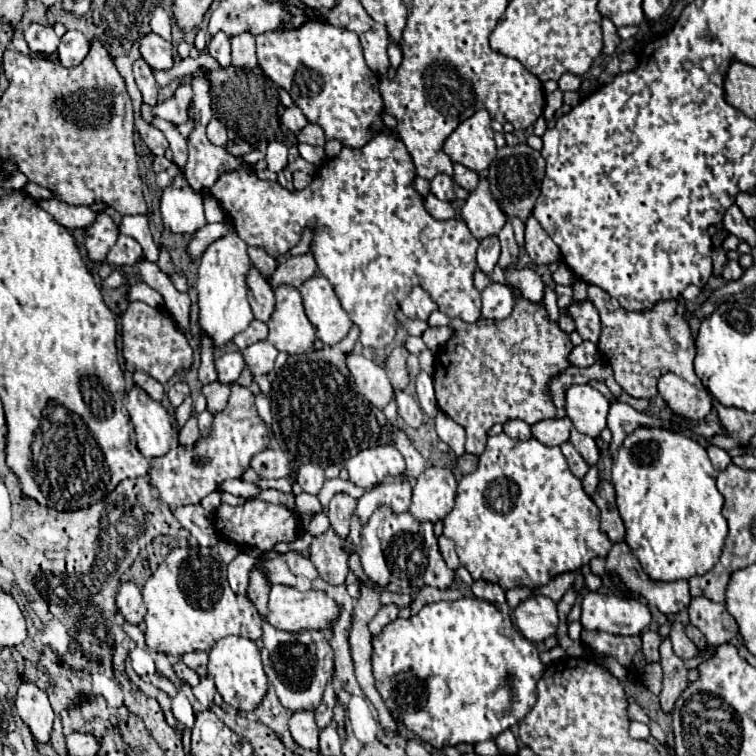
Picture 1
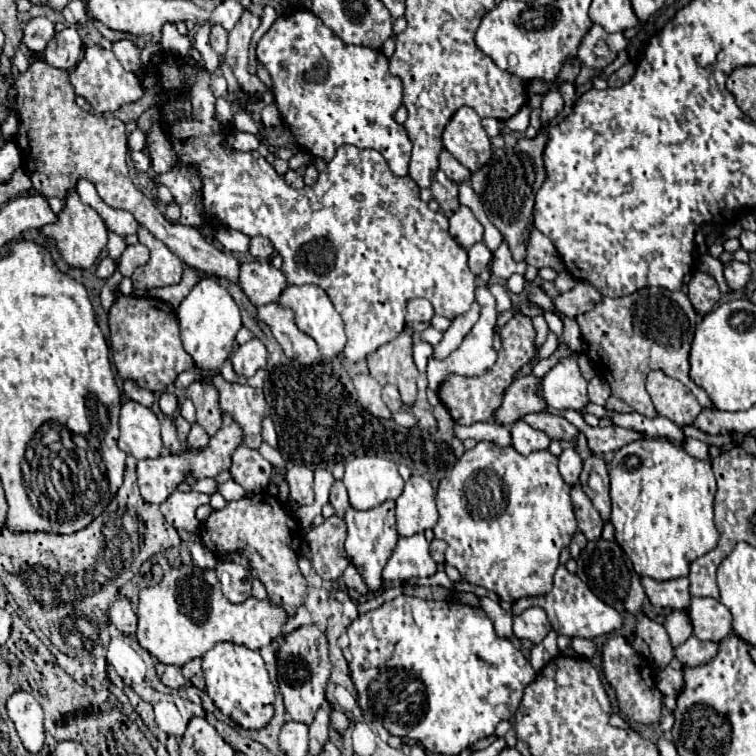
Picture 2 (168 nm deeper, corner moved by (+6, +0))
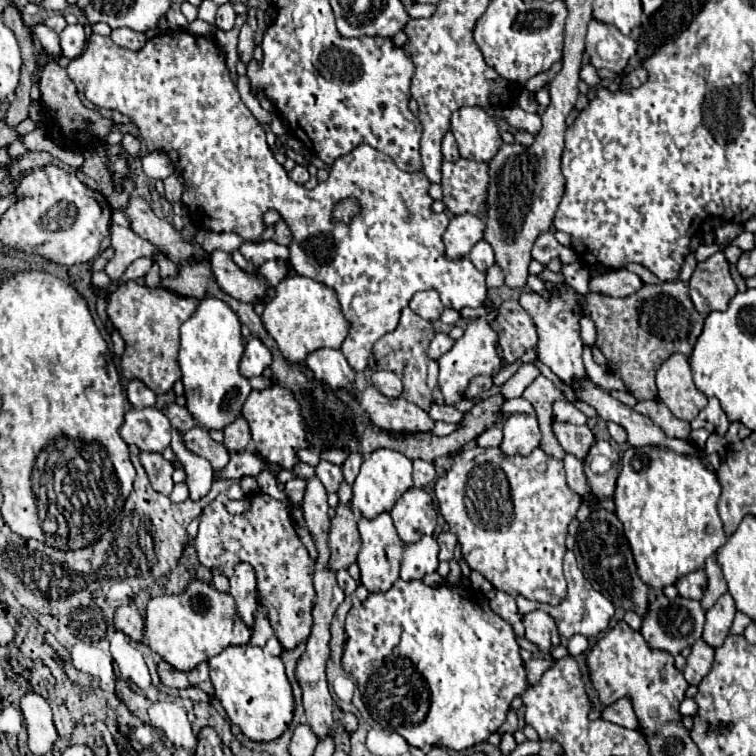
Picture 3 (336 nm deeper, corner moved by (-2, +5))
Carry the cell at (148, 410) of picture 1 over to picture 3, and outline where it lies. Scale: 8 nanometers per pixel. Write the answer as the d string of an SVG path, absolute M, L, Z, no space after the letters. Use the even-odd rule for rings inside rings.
M157 408L129 410L121 436L127 444L135 444L143 452L163 452L171 442L171 424Z

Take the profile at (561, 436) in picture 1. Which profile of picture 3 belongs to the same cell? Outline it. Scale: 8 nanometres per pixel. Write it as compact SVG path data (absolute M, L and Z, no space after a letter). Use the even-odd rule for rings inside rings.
M513 414L503 426L503 442L499 450L505 456L529 456L541 442L537 418L531 414Z

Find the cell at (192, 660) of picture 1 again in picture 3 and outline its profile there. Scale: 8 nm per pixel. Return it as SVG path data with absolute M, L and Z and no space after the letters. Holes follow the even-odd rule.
M205 662L189 672L189 682L191 682L191 686L197 686L203 692L207 692L209 696L213 696L213 686L211 686L211 680L209 680L209 668L207 668Z

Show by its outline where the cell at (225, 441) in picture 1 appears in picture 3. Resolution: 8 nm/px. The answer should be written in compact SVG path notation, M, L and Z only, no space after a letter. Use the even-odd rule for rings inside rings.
M141 452L139 460L141 460L141 464L149 476L151 486L159 494L169 496L173 490L173 480L171 480L171 474L175 470L173 464L169 464L161 454L151 454L151 452Z

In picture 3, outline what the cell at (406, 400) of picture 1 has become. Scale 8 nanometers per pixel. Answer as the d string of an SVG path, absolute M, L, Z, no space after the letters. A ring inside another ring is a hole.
M377 370L377 372L373 372L371 382L373 382L373 386L377 386L377 390L381 394L385 394L389 398L397 398L403 392L403 384L401 384L401 380L393 372Z

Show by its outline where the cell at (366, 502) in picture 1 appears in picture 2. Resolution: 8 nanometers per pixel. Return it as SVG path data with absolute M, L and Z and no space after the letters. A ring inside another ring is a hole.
M385 501L373 509L367 511L357 511L355 507L349 507L345 513L345 521L347 521L347 541L345 541L345 551L351 559L351 563L359 569L359 573L363 575L367 587L371 591L381 587L381 571L383 565L387 561L387 557L391 555L395 541L397 541L397 519L395 519L395 501Z

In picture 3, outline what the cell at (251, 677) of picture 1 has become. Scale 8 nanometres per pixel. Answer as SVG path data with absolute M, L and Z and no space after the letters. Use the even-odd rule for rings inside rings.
M227 646L209 662L209 674L215 688L215 698L225 708L229 720L253 742L277 740L293 720L293 688L285 676L281 658L269 656L259 646Z

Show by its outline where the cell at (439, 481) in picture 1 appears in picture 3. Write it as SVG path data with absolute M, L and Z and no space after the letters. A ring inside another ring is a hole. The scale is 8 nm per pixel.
M421 488L407 490L393 506L391 518L403 544L413 544L421 536L433 534L437 528L433 498Z

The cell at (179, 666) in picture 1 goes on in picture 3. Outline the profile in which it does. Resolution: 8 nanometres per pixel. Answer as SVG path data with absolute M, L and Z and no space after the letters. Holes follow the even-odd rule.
M161 660L161 662L157 664L157 670L159 670L159 678L161 678L161 682L163 682L165 686L171 686L171 688L187 688L187 686L189 686L187 674L171 668L167 662Z

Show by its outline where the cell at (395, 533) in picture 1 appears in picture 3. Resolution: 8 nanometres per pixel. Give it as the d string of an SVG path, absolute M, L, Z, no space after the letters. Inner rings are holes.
M423 536L419 542L405 546L401 560L401 578L417 580L437 570L439 546L433 536Z

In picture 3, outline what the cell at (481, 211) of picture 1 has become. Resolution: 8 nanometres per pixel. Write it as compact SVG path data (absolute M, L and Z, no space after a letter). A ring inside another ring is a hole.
M473 214L453 216L443 234L445 256L449 260L467 256L469 250L483 238L483 230L485 230L485 222Z

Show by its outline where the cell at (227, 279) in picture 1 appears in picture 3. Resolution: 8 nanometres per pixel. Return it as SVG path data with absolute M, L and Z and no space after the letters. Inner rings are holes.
M205 298L201 300L197 312L181 326L181 350L179 350L179 366L183 372L183 386L185 386L185 398L187 398L187 410L193 416L193 420L205 428L205 430L223 430L225 426L233 424L241 416L241 406L245 404L245 398L253 390L249 380L241 376L239 372L239 360L243 356L243 336L241 336L241 322L235 316L235 312L223 304L217 298Z

